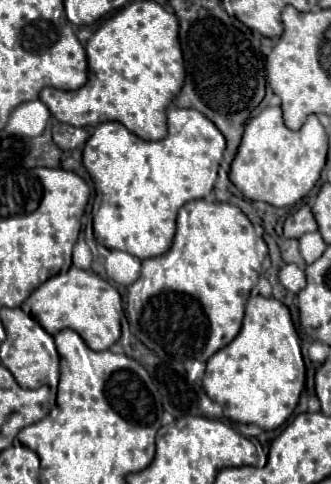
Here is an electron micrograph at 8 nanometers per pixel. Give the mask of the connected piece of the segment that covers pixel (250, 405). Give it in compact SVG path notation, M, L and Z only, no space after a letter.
M252 295L246 303L244 323L236 339L206 361L204 391L224 407L224 417L236 423L254 423L270 431L284 425L296 409L305 375L301 340L288 307L274 297Z

